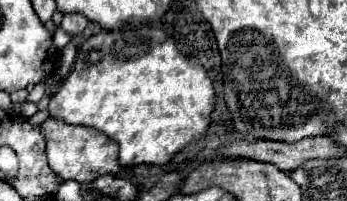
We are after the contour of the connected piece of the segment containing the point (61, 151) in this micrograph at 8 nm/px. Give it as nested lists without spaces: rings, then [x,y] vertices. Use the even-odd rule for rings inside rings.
[[[50,118],[42,124],[42,134],[46,136],[46,156],[50,168],[64,180],[76,180],[78,184],[92,182],[100,176],[112,174],[118,176],[124,166],[118,162],[118,146],[116,142],[108,140],[100,130],[90,130],[86,126],[72,126],[64,120]]]

